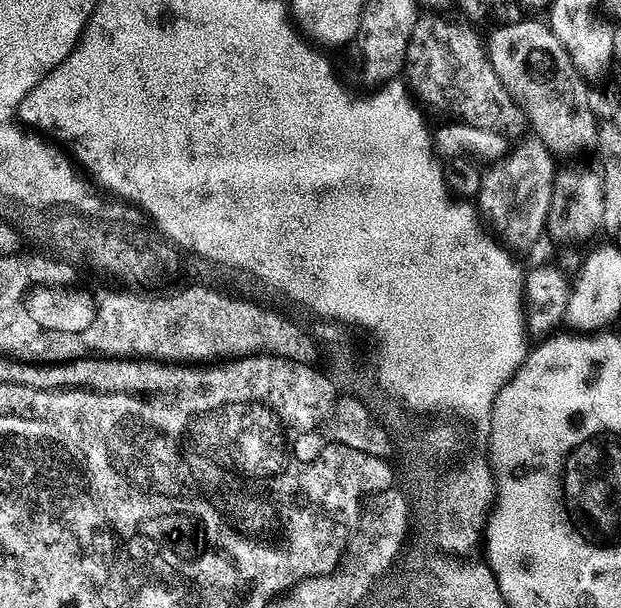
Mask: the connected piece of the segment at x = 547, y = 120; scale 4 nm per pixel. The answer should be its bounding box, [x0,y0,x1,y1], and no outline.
[486,18,598,158]

